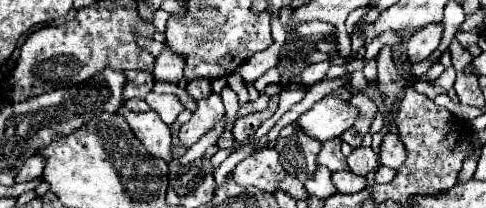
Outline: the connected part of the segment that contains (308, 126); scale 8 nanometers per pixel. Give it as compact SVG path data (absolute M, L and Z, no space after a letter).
M329 94L315 102L311 110L301 114L297 124L301 124L301 130L305 130L309 136L317 138L319 142L325 142L349 130L359 116L357 112L359 110L341 96Z

